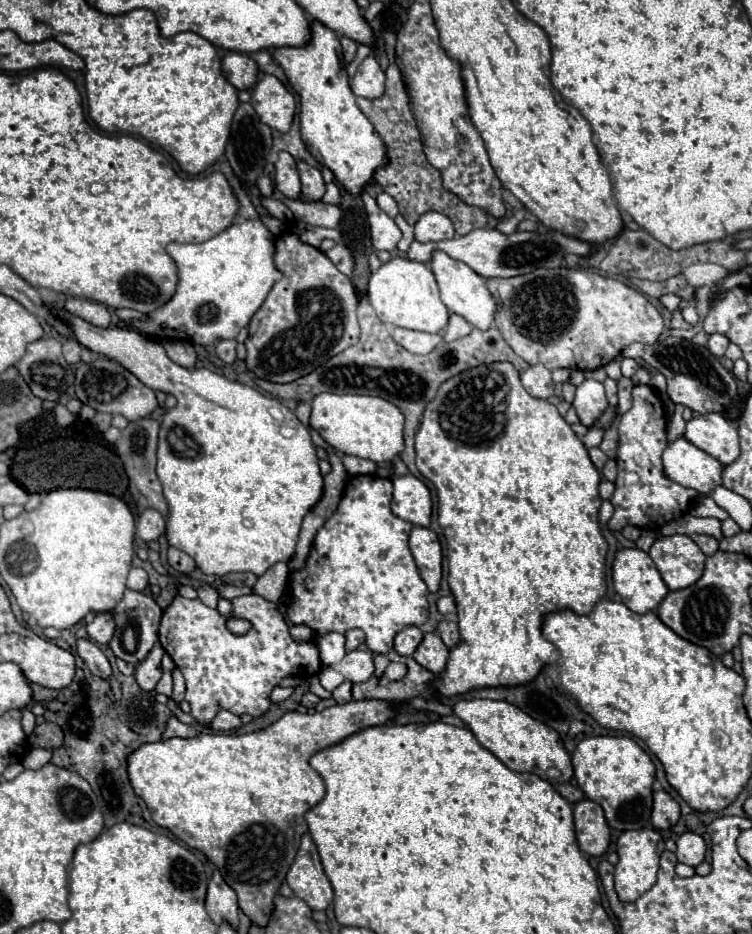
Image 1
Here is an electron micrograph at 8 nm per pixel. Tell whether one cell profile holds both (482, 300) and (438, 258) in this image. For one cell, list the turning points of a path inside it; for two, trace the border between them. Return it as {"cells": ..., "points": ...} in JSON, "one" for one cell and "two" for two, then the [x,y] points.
{"cells":"one","points":[[459,283]]}

